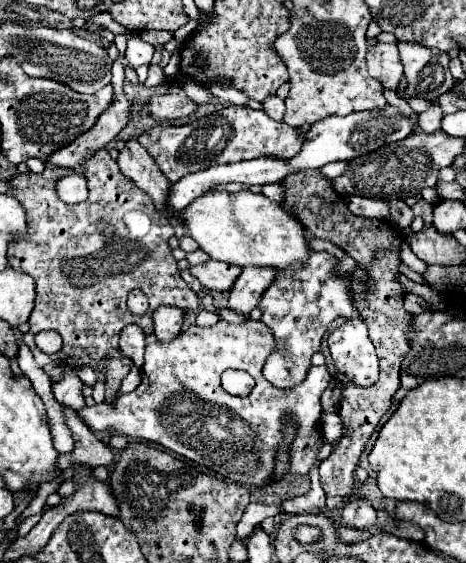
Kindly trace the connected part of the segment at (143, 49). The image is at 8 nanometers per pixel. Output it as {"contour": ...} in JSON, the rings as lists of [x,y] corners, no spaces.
{"contour":[[[135,36],[135,38],[129,38],[127,40],[125,58],[129,60],[129,64],[133,68],[143,66],[143,64],[149,64],[151,58],[153,58],[153,52],[155,52],[155,48],[151,44],[147,44],[141,36]]]}

